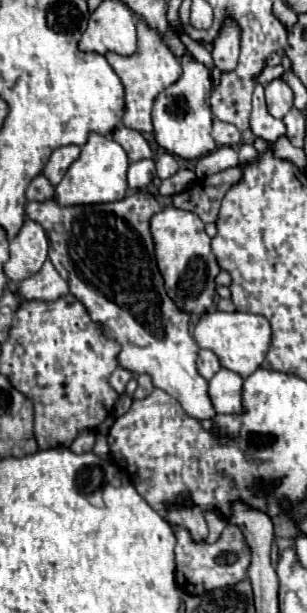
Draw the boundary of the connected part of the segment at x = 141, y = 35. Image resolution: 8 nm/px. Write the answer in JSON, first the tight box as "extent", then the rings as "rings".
{"extent":[106,21,182,133],"rings":[[[138,21],[138,49],[130,57],[122,57],[116,53],[106,53],[106,59],[110,67],[116,71],[124,85],[124,125],[128,129],[140,131],[140,133],[152,133],[152,105],[160,91],[170,87],[180,79],[182,67],[180,59],[174,57],[174,53],[162,43],[162,37],[152,31],[144,21]]]}

